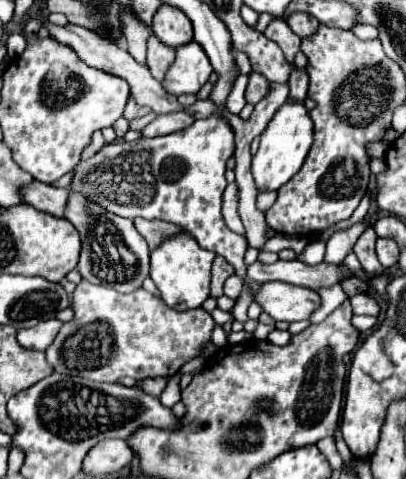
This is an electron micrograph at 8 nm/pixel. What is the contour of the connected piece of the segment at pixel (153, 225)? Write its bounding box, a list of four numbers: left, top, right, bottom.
[134,218,184,250]

